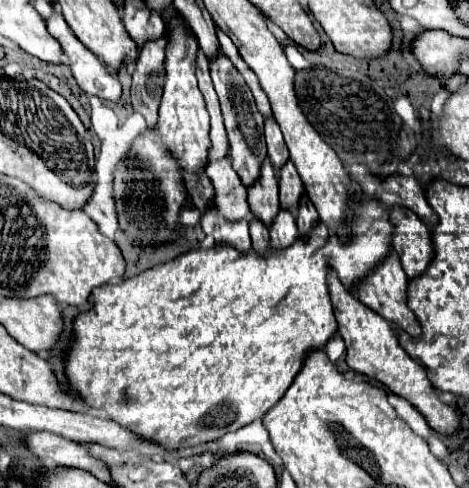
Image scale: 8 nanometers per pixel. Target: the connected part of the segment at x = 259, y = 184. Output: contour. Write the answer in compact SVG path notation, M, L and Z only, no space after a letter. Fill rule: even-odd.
M268 158L262 162L260 176L256 178L256 182L248 188L248 202L252 214L262 218L262 222L270 226L272 218L280 210L280 202L278 202L278 174Z

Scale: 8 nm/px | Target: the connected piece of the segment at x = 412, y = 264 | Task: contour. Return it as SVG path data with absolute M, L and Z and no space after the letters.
M402 208L390 210L390 222L394 224L392 246L400 256L406 276L414 280L426 272L434 258L432 232L414 212Z

